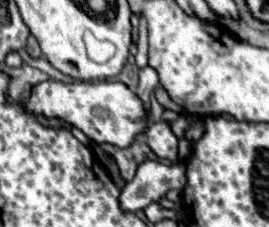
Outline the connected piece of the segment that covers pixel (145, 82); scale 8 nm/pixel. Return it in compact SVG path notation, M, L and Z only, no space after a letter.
M144 66L144 68L140 70L140 84L138 84L136 94L138 94L140 100L144 102L146 110L148 110L148 106L150 106L150 94L152 94L152 90L154 90L156 86L158 86L158 74L156 74L156 70L150 68L150 66Z

